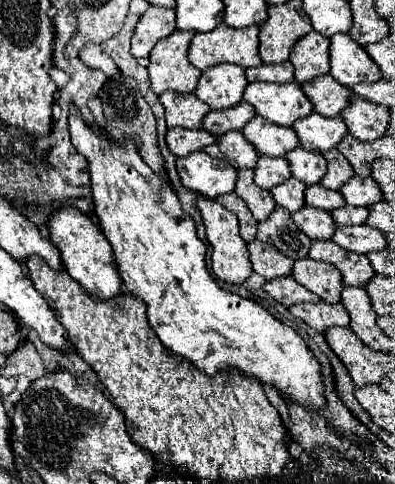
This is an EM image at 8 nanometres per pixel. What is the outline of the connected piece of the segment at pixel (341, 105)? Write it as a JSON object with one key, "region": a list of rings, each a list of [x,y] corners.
{"region":[[[331,75],[313,77],[311,81],[301,83],[303,93],[313,103],[313,109],[325,117],[337,117],[349,105],[349,99],[353,91],[339,81],[335,81]]]}

